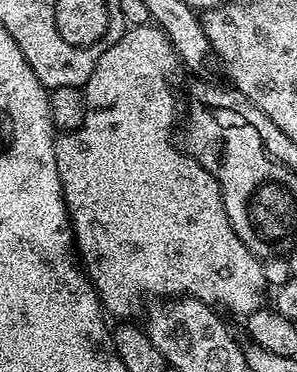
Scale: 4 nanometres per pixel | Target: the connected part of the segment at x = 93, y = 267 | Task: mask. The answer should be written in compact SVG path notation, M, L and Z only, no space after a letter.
M147 24L132 27L124 31L115 43L102 54L94 67L93 73L84 84L83 92L86 101L85 121L75 131L60 134L55 141L54 157L57 161L58 177L63 191L63 202L67 206L68 219L71 222L73 242L80 262L87 277L99 295L104 310L117 319L127 319L133 311L131 299L143 295L155 295L159 299L173 299L176 297L190 297L199 299L202 303L210 303L216 308L228 311L231 315L246 317L264 306L263 290L268 290L266 277L263 275L263 263L247 248L233 233L233 225L229 225L229 217L225 213L225 205L221 197L221 189L214 177L207 172L197 160L187 154L186 150L178 149L170 142L171 129L175 121L175 95L169 85L169 76L179 67L179 60L165 32L159 27Z

